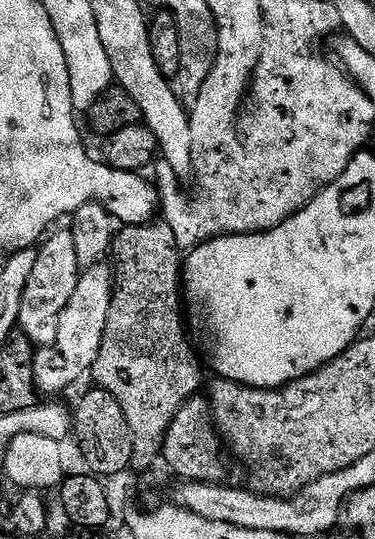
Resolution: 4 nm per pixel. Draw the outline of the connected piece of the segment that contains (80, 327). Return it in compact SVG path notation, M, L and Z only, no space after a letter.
M99 264L81 271L72 300L68 300L68 308L64 308L58 317L54 344L39 349L34 355L34 385L38 387L39 395L62 396L58 394L93 371L96 356L100 356L100 344L104 340L113 295L114 271L109 265Z

